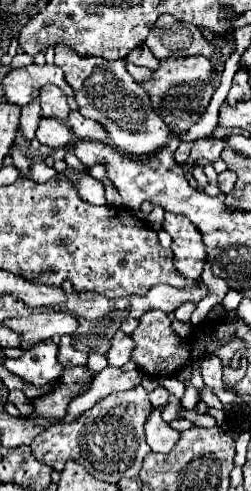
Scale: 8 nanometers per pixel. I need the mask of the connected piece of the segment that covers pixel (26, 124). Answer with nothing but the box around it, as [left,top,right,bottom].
[20,97,41,142]

